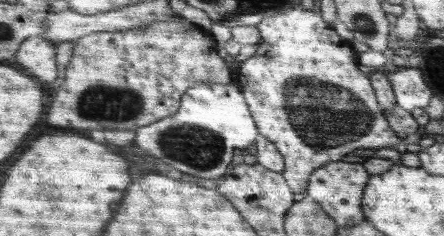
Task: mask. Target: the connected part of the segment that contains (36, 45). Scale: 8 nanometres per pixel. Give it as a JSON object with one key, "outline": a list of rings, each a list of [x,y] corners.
{"outline":[[[43,36],[25,39],[18,47],[17,63],[41,83],[51,83],[57,79],[55,45]]]}

